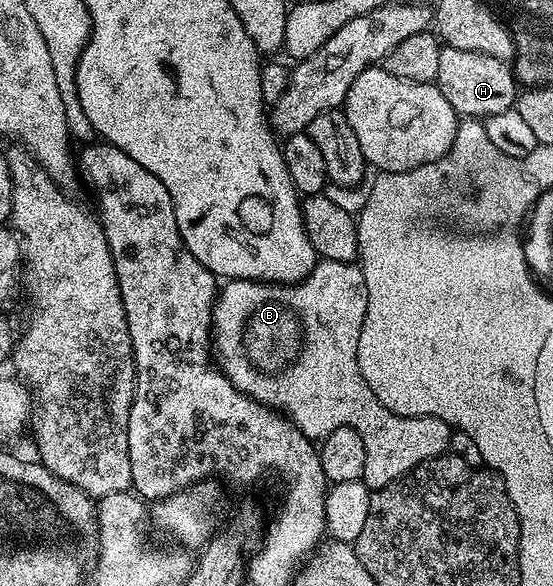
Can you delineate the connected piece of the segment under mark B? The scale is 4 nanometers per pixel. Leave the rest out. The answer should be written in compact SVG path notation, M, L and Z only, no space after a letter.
M319 260L315 264L314 270L306 278L293 285L276 285L273 281L236 281L230 279L221 286L214 303L212 349L216 354L217 364L222 372L239 391L247 393L253 401L267 405L271 411L277 411L279 414L285 415L311 441L321 442L322 438L326 437L336 427L352 427L356 431L356 435L360 435L360 439L364 439L364 475L362 481L373 491L383 489L398 477L412 472L420 463L447 452L450 448L452 426L444 423L444 419L436 419L435 417L396 415L392 411L388 411L388 407L384 407L384 403L380 403L380 399L376 399L372 387L368 387L368 383L364 383L364 375L360 375L360 367L358 366L358 344L360 343L360 327L364 327L364 315L367 307L368 287L362 274L362 266L358 263Z

